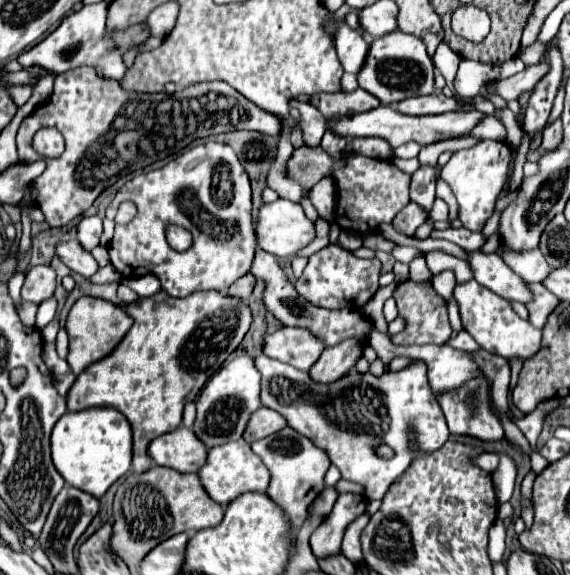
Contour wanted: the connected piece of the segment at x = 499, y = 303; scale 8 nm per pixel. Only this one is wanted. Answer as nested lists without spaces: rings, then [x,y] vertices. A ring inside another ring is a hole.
[[[475,280],[457,284],[453,290],[453,298],[457,300],[457,306],[459,306],[463,330],[469,332],[473,340],[487,352],[499,354],[503,358],[513,358],[513,356],[529,358],[539,350],[541,330],[533,328],[527,320],[519,318],[505,298],[491,294],[491,290],[483,288]]]

